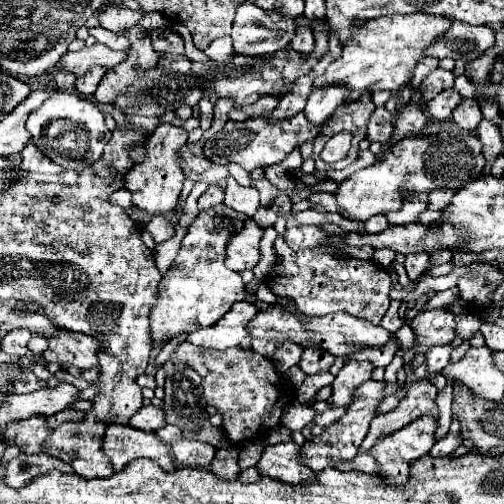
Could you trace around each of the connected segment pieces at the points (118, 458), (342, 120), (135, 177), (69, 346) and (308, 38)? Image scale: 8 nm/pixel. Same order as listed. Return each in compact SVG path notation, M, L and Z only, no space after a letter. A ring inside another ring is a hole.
M110 424L106 428L102 448L112 458L114 470L122 470L136 458L150 458L166 472L176 470L168 446L154 432L136 430L128 424Z
M362 94L358 100L338 108L334 112L334 116L330 116L330 120L326 122L326 126L322 128L322 132L318 134L318 138L314 140L314 162L316 162L316 172L330 172L330 170L340 170L344 166L348 166L356 154L358 154L358 142L366 138L366 124L370 114L374 112L374 102L370 94ZM340 132L350 132L352 134L352 148L348 152L348 158L344 162L336 162L336 164L326 164L320 160L320 150L322 146Z
M160 124L154 130L152 138L146 142L148 156L146 156L144 164L134 166L126 174L126 180L124 180L124 188L132 192L132 204L136 208L148 212L150 216L160 216L160 214L166 214L176 208L178 196L180 196L180 190L184 184L184 174L178 166L178 160L180 160L178 150L186 144L186 140L188 140L188 132L184 128L178 128L172 124Z
M60 328L54 336L48 338L48 348L44 350L42 356L46 362L60 362L66 368L68 366L92 368L98 366L98 356L96 356L98 348L100 344L98 340L94 340L94 336L68 332Z
M298 26L296 28L296 34L290 42L290 46L294 50L300 50L302 54L310 54L312 52L312 46L314 46L314 36L312 36L312 30L308 26Z

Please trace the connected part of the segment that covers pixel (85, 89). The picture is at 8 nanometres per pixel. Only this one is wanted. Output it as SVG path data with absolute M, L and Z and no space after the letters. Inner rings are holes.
M90 68L90 72L86 72L82 78L76 80L76 90L82 94L94 94L104 72L106 72L106 68Z

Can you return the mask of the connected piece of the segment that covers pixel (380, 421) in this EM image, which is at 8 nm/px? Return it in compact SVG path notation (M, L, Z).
M406 370L406 380L408 380L408 386L406 386L406 398L388 414L382 414L382 416L376 416L372 422L370 422L370 430L360 446L360 454L366 454L372 444L380 438L380 436L386 436L390 430L396 430L396 428L402 428L406 424L410 424L412 420L416 418L422 418L422 416L434 416L438 418L440 416L440 410L436 406L436 386L428 380L414 380L414 370Z

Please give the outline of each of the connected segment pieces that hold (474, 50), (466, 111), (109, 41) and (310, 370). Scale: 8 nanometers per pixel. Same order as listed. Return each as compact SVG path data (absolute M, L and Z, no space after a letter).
M452 20L448 32L442 34L442 40L434 40L426 48L426 56L432 58L452 58L470 62L486 48L494 44L494 30L488 26L470 26L466 22Z
M470 98L470 100L462 100L462 104L458 104L458 108L454 108L452 118L460 128L474 130L484 116L480 112L480 104L474 98Z
M90 28L90 34L108 48L114 48L114 50L126 50L128 48L128 38L122 32L110 32L104 28Z
M308 346L302 350L302 358L298 362L298 368L304 372L304 374L316 374L316 372L324 372L332 366L334 362L334 356L324 352L322 348L318 346Z

